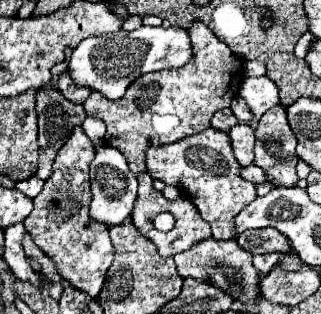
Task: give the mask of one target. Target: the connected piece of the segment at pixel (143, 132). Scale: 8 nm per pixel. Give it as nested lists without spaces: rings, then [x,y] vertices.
[[[194,21],[188,35],[194,45],[194,59],[186,67],[138,77],[120,101],[106,101],[100,93],[92,93],[84,103],[88,115],[100,117],[106,123],[106,143],[126,157],[134,175],[146,171],[146,151],[150,147],[174,143],[208,129],[212,115],[218,109],[230,107],[232,97],[236,97],[234,77],[242,73],[244,61],[200,21]]]

